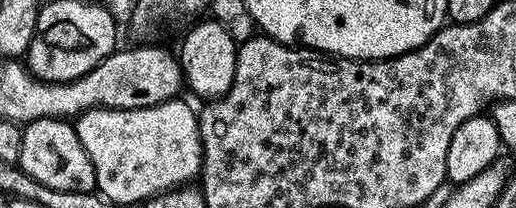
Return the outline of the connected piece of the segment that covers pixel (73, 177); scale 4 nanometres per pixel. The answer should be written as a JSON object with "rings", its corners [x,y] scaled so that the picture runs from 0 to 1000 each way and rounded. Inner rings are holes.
{"rings":[[[64,572],[47,596],[37,793],[62,861],[99,909],[188,918],[176,755],[169,755],[169,716],[161,716],[161,678],[153,678],[147,606],[126,572]]]}

